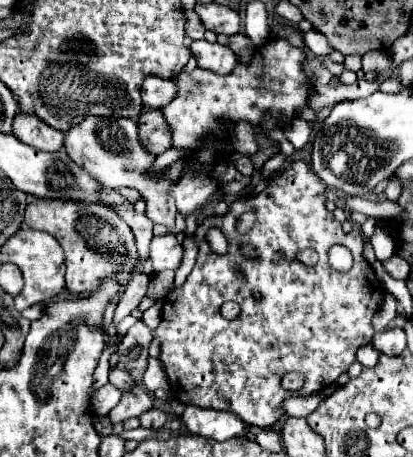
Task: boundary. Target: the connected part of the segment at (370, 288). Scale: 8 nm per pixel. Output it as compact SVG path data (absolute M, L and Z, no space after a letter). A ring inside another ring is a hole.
M295 160L289 168L277 174L271 184L257 196L241 196L235 200L227 214L205 218L195 232L195 242L199 246L197 262L187 276L181 290L171 290L163 300L161 322L153 330L153 336L159 338L159 360L169 378L171 394L183 404L195 404L201 408L227 410L237 414L243 422L251 426L271 426L283 416L281 402L289 396L315 394L333 384L349 364L355 362L355 352L359 346L371 342L373 326L371 318L383 304L383 284L375 278L373 268L363 260L363 236L359 228L353 228L349 234L341 230L341 224L325 208L325 184L313 176L313 170L303 162ZM257 208L255 228L247 236L239 236L235 230L237 218L247 210ZM209 228L221 228L227 236L229 250L225 256L207 252L205 234ZM241 244L253 244L257 256L247 258L241 254ZM331 244L343 244L351 250L355 262L349 272L337 272L327 262L327 250ZM303 248L313 248L319 254L315 266L305 266L297 260L297 254ZM237 266L245 274L243 290L237 290ZM253 290L259 290L261 302L253 306ZM225 300L235 300L241 306L241 314L235 320L225 320L219 314L219 308ZM289 372L299 372L305 376L305 384L299 390L283 390L281 378Z

